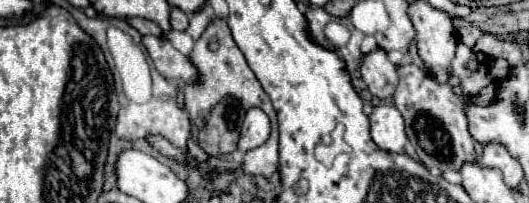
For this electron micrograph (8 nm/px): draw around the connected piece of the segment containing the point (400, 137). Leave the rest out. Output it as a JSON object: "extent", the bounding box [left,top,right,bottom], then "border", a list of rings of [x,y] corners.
{"extent":[371,105,405,153],"border":[[[375,105],[371,115],[371,137],[377,147],[393,153],[405,153],[405,125],[403,115],[391,105]]]}

